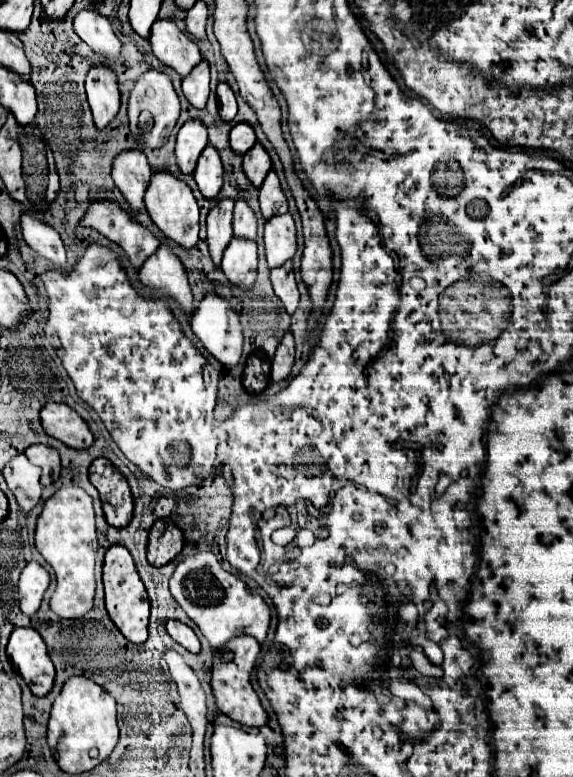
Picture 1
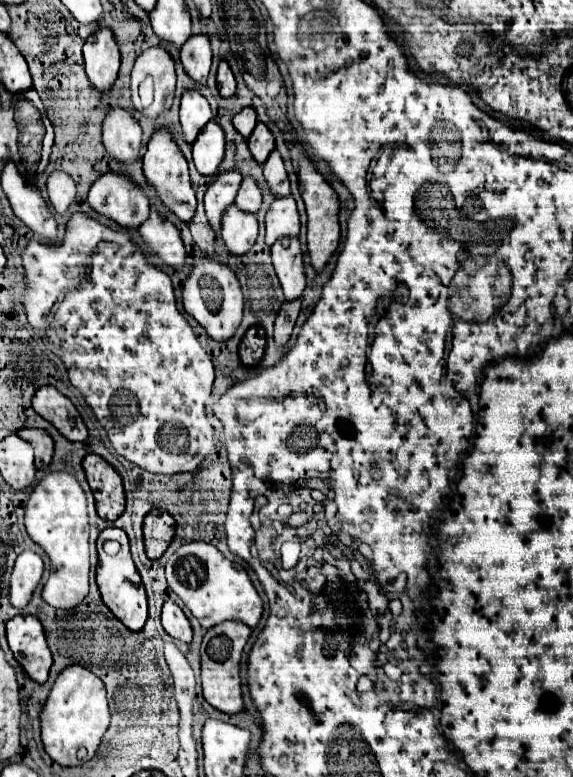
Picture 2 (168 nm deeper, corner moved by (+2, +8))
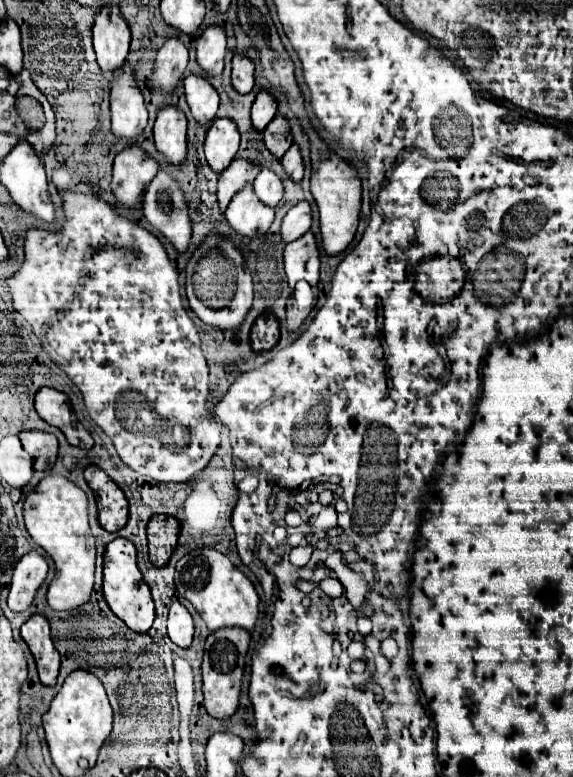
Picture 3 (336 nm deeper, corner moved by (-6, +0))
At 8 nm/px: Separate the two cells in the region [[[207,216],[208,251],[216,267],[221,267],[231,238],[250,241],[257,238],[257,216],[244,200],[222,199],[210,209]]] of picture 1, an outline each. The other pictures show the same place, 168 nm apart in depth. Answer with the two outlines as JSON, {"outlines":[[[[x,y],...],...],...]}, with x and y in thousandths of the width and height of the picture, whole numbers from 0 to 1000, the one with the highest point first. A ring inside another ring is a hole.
{"outlines":[[[[387,256],[361,275],[361,313],[366,331],[377,344],[386,344],[394,318],[407,306],[407,269],[410,259]]],[[[426,257],[410,259],[407,269],[407,305],[424,306],[424,309],[447,309],[449,278]]]]}

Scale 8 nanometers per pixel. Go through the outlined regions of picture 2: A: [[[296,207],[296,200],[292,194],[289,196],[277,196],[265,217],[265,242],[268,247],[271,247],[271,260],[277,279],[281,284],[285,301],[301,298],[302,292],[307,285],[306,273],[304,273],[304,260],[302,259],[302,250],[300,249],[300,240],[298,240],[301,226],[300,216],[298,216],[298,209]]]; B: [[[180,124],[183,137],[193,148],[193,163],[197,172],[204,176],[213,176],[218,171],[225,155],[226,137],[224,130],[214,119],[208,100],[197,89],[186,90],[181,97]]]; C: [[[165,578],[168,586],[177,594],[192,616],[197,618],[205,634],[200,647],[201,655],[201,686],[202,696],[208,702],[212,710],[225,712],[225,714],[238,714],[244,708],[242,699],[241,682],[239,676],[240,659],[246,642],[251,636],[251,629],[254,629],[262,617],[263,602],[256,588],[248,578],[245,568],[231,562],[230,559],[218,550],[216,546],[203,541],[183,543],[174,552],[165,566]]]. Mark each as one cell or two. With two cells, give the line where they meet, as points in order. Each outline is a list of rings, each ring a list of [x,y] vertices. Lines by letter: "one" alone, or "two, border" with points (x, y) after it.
A: two, border (297, 235), (280, 237), (270, 246)
B: two, border (212, 116), (199, 130), (191, 145)
C: two, border (250, 629), (240, 621), (226, 620), (213, 624), (205, 631)

